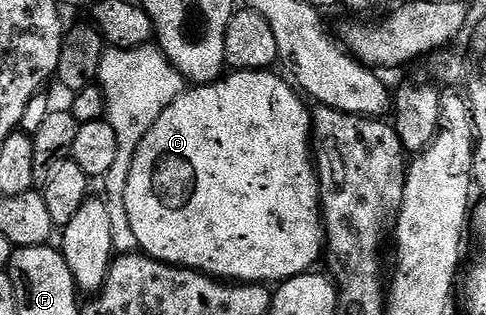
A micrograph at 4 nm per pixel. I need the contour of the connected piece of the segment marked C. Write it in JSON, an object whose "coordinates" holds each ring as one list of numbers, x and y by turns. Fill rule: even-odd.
{"coordinates":[[236,70,220,76,215,82,184,89,183,94,177,96,161,116,157,116,157,124,145,132,135,150,133,168,129,168,129,184,125,184,125,212,129,212,129,228,133,228,137,235,142,253,170,266,199,270,231,284,278,284,284,278,308,273,318,258,320,261,325,250,325,238,321,233,321,187,313,161,312,113,300,91,282,73,275,73,271,70]]}

